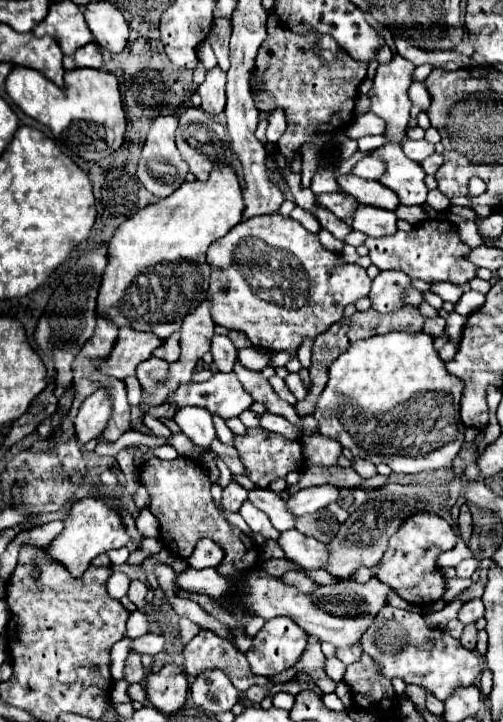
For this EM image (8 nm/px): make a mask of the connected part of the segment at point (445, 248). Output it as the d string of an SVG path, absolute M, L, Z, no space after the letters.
M428 218L410 232L396 232L388 238L366 238L364 244L370 250L372 264L380 270L400 270L410 278L420 278L424 282L450 282L458 286L468 284L476 276L476 266L464 258L468 246L460 240L456 226L446 218Z

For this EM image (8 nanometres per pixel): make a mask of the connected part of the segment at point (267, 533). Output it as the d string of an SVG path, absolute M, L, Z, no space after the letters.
M246 500L244 506L240 508L240 514L242 514L242 518L246 520L246 524L250 526L252 532L262 534L266 540L278 540L280 532L276 532L276 528L272 526L270 518L268 518L262 510L258 510L256 506L252 506L248 500Z

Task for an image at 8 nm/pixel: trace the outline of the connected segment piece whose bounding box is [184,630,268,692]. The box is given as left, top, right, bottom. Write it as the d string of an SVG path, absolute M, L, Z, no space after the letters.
M200 630L190 640L190 644L184 648L184 662L186 672L192 676L198 676L210 668L220 668L240 692L246 692L252 684L264 686L268 680L252 674L246 656L232 642L216 638L216 634L208 630Z

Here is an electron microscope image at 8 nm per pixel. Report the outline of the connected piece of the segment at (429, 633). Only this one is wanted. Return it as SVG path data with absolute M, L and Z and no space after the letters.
M384 606L384 610L380 612L380 618L376 618L376 622L368 628L368 634L364 634L364 646L362 650L366 654L370 654L378 664L380 664L380 672L388 678L392 676L402 676L406 680L406 684L418 684L430 692L436 694L438 700L446 700L456 688L460 686L472 686L478 680L478 674L482 670L482 658L478 656L476 650L466 650L464 646L460 646L460 640L452 638L448 632L438 630L438 628L428 628L424 618L420 614L412 614L394 606Z

